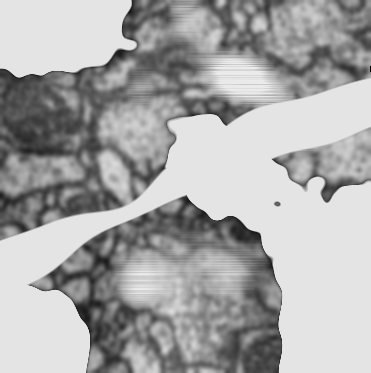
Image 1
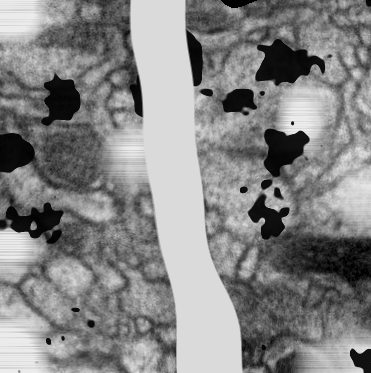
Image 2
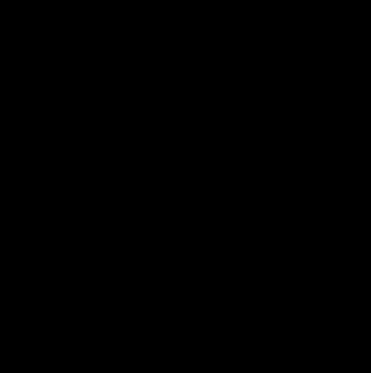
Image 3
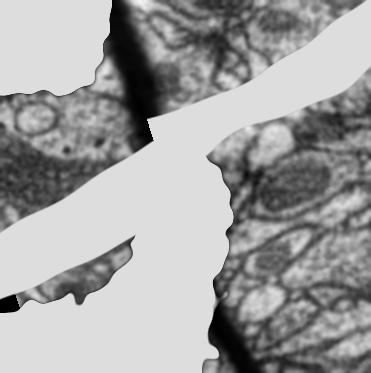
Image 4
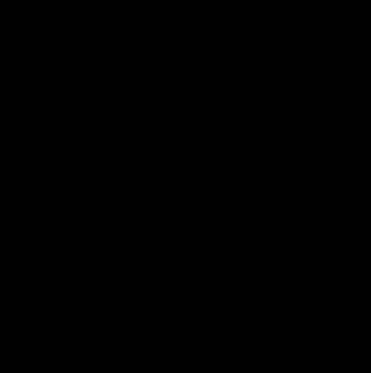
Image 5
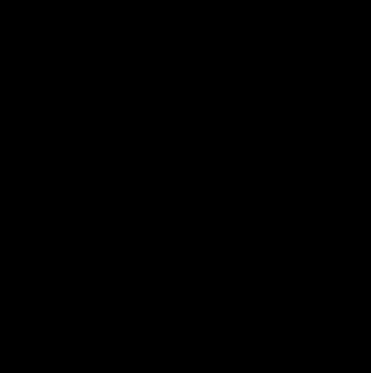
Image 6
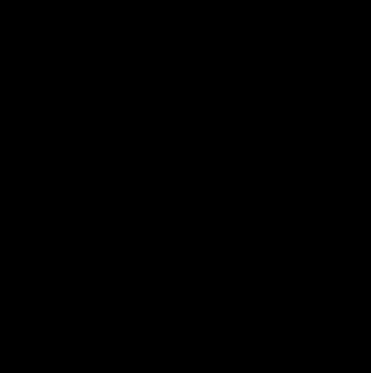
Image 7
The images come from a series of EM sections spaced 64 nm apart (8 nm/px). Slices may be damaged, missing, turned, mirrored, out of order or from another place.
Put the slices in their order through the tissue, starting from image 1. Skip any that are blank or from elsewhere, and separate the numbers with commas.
1, 2, 4

